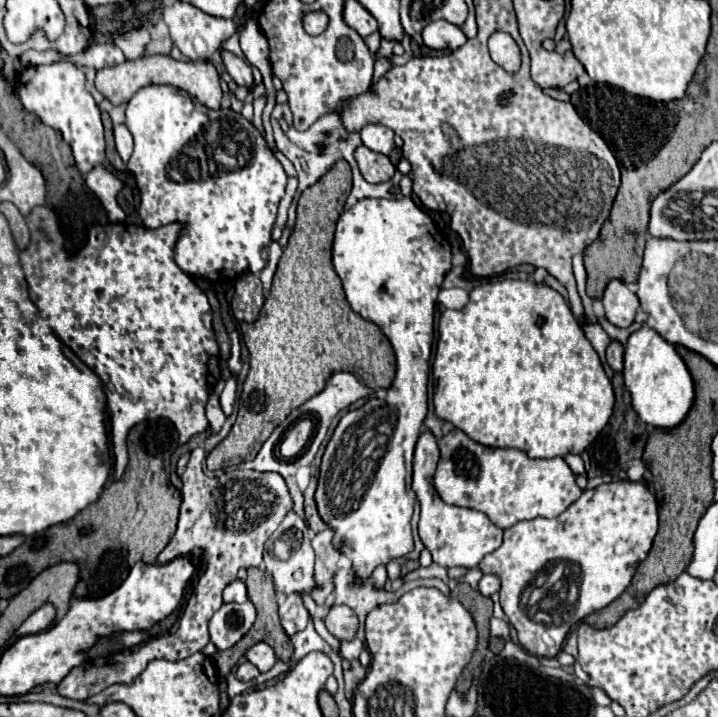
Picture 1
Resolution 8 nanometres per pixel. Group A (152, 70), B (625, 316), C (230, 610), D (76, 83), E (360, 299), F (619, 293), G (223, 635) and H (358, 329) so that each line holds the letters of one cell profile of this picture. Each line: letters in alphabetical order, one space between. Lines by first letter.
A
B F
C G
D
E
H

